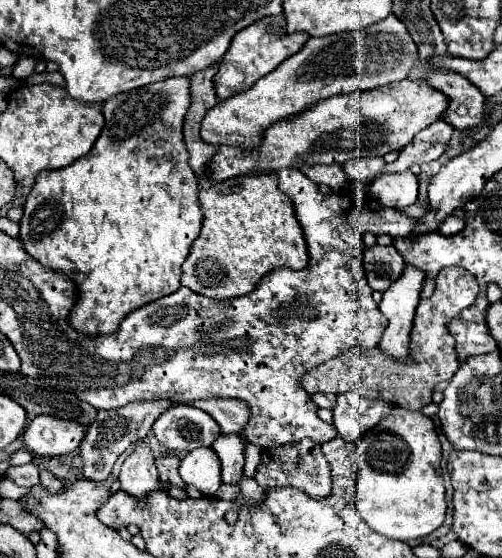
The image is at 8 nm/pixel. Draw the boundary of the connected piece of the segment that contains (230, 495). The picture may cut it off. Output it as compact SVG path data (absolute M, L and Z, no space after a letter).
M222 484L214 496L221 500L233 501L237 498L239 492L240 488L238 485Z

